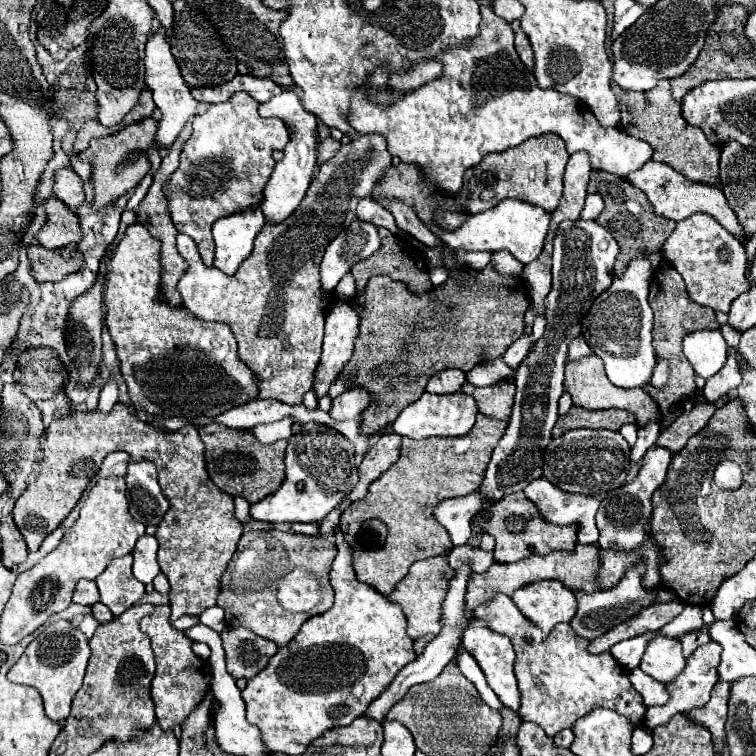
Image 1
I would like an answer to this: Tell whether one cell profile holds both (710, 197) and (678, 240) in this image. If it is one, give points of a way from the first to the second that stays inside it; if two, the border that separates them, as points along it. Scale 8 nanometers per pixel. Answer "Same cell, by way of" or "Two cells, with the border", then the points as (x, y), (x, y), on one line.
Two cells, with the border (677, 223), (680, 220), (689, 218), (692, 214), (709, 214), (730, 232), (734, 238), (745, 243)

